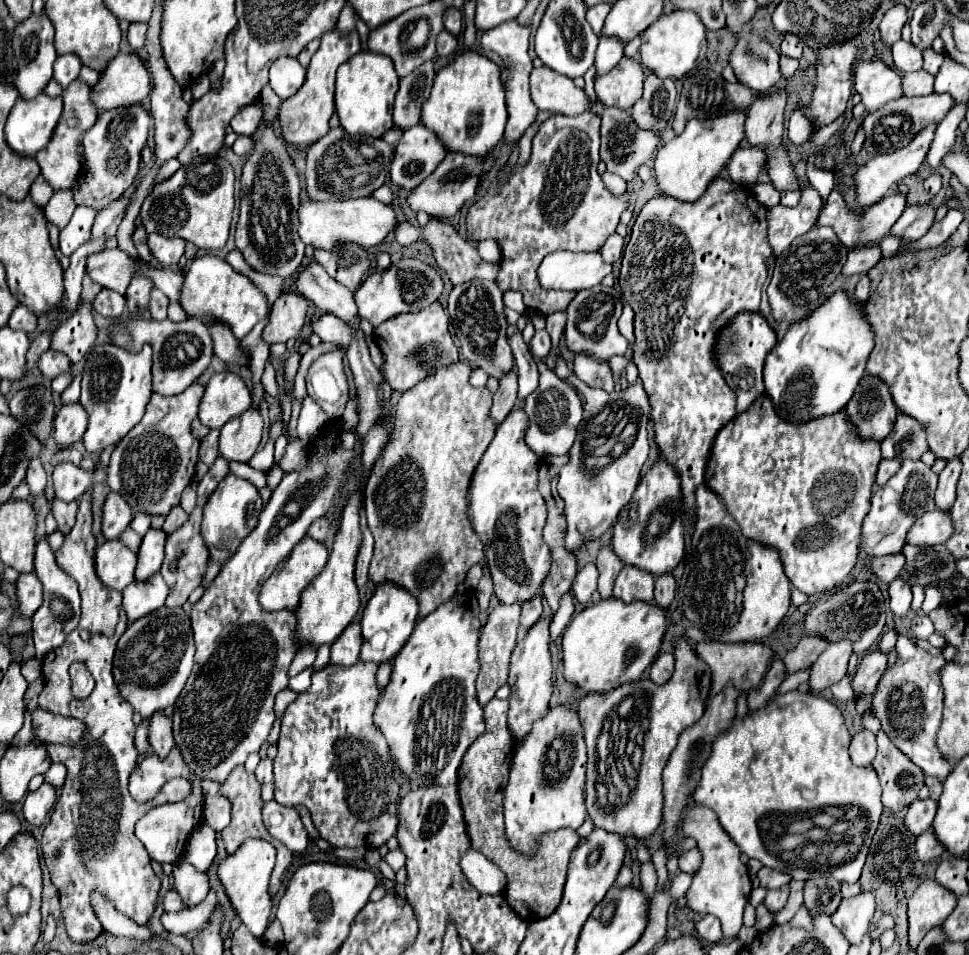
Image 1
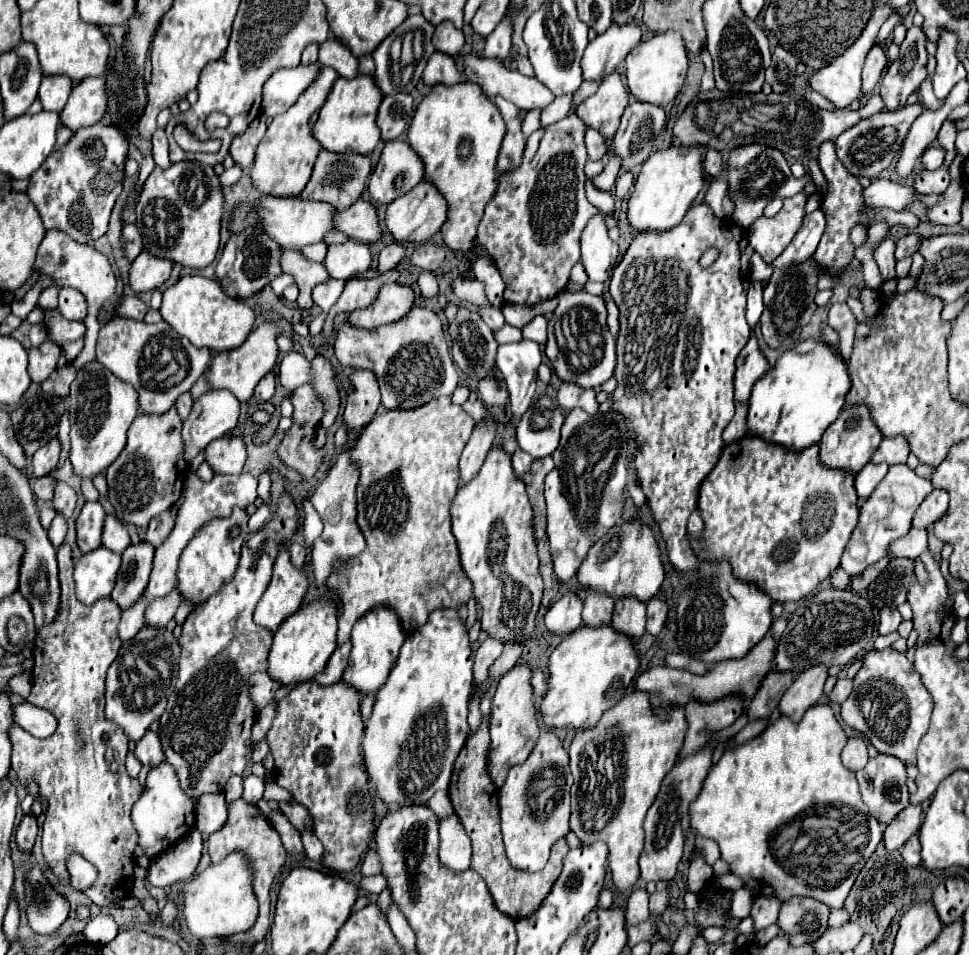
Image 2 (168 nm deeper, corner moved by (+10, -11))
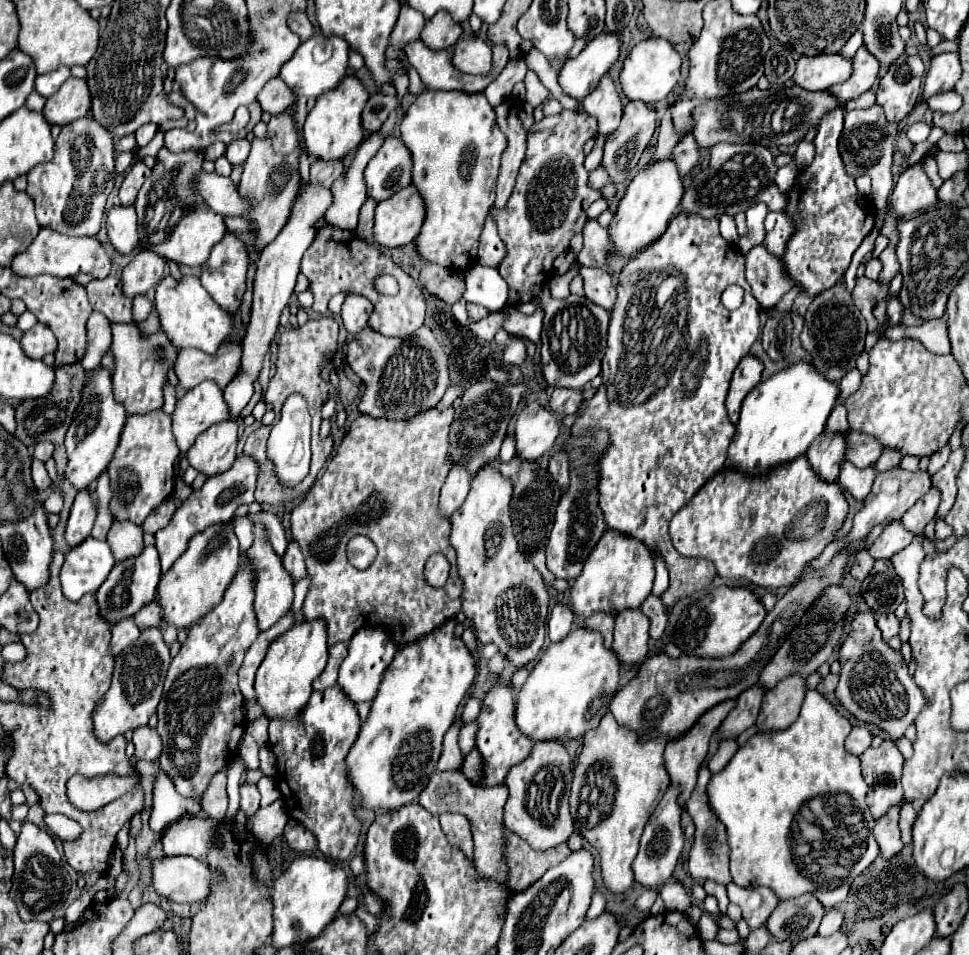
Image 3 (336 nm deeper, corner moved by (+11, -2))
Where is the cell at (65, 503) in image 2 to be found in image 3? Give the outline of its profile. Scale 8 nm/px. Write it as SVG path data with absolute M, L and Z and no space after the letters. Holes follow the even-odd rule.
M79 362L75 364L67 364L63 368L55 368L55 384L53 384L53 390L49 396L41 396L41 398L29 398L29 400L23 400L17 408L15 408L15 420L17 420L17 432L15 436L25 444L25 446L33 446L41 440L49 440L55 444L55 464L57 464L57 478L63 480L63 470L65 470L65 462L67 462L67 456L65 456L65 432L71 424L71 418L73 418L73 412L79 404L79 398L81 398L81 390L85 386L85 370L81 368Z

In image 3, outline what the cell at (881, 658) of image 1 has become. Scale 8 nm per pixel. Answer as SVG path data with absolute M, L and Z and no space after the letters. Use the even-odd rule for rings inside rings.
M827 674L827 676L819 682L817 692L819 692L819 694L823 694L823 696L833 694L833 692L835 692L835 688L837 688L837 682L839 682L839 676L835 676L835 674Z

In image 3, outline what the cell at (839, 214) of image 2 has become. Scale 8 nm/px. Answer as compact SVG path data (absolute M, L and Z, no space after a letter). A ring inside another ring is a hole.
M835 108L823 116L819 130L817 130L817 136L815 136L815 142L813 142L815 144L815 160L807 170L799 172L793 188L787 192L785 212L793 214L793 218L797 220L797 226L793 238L787 244L787 252L783 256L783 262L785 262L787 274L793 278L793 282L797 286L803 286L803 290L809 292L811 296L833 288L845 276L845 272L851 264L853 252L861 246L865 236L873 230L873 222L875 222L875 208L871 206L871 202L867 198L861 198L857 194L855 178L845 174L845 164L841 162L839 144L837 144L841 128L843 128L843 108Z

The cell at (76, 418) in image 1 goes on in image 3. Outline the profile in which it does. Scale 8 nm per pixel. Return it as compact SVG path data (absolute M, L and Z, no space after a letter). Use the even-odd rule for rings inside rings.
M39 442L39 444L35 446L33 458L41 460L41 462L47 462L51 456L53 456L53 444L51 444L51 442Z

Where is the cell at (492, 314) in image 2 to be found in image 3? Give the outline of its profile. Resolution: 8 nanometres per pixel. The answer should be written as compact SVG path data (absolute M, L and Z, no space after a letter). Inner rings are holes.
M475 264L467 274L467 290L463 298L481 304L489 312L501 310L507 304L507 282L501 278L499 270Z

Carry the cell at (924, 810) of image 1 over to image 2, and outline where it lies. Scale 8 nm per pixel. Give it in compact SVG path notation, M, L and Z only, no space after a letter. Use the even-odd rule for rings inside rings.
M908 805L904 811L900 811L898 817L884 831L886 851L900 849L906 843L906 839L910 839L914 833L918 833L920 823L922 823L922 807L920 805Z

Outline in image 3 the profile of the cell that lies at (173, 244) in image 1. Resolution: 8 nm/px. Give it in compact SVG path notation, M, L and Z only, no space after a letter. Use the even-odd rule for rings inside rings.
M141 250L123 270L123 278L121 278L123 292L127 296L139 296L155 288L157 282L163 278L165 264L167 260L161 258L159 254Z

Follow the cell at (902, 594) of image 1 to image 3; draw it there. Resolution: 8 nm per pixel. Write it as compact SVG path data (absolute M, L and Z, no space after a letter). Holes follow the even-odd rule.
M881 614L877 618L877 626L883 632L883 640L889 642L889 638L899 632L899 618L895 614Z

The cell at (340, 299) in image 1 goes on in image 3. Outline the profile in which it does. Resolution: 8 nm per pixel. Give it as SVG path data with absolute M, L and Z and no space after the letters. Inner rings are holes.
M425 324L407 340L387 338L369 326L361 334L347 334L347 362L365 384L359 410L373 418L411 418L421 410L437 406L449 386L447 354Z

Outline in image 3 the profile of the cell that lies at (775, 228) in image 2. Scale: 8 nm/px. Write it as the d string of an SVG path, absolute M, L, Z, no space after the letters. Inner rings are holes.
M759 244L745 254L745 260L747 282L753 296L759 300L761 308L773 308L793 288L793 282L789 282L785 274L785 266L781 266L781 258L769 254L765 244Z

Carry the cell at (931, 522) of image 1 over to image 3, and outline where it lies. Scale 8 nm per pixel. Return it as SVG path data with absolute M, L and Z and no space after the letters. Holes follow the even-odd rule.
M891 522L891 526L885 526L885 530L881 532L881 536L873 542L873 546L869 548L869 554L875 560L891 558L893 554L897 554L899 550L903 550L905 546L909 546L913 538L915 538L915 534L909 532L909 530L905 530L901 526L901 522Z

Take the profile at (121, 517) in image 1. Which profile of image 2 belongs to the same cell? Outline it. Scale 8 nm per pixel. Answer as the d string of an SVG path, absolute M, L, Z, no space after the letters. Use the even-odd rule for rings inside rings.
M86 503L76 519L76 533L78 533L78 547L82 553L90 553L102 545L102 527L104 527L104 515L106 511L102 505L96 503Z

